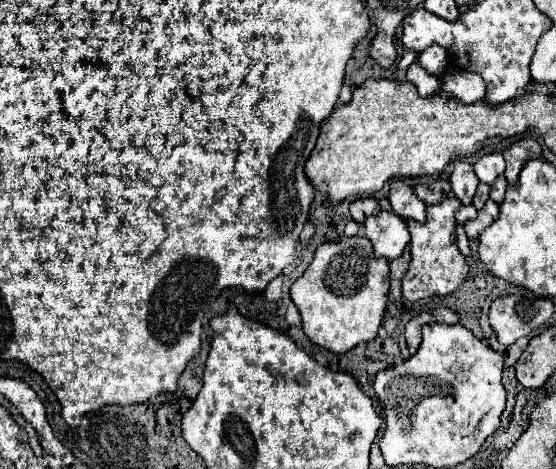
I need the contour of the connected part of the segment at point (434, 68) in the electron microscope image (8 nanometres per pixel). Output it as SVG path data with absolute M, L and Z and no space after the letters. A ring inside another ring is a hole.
M433 45L433 47L425 49L423 53L419 53L417 63L419 63L427 73L431 73L431 75L441 75L441 73L447 69L447 63L449 63L447 59L449 59L447 51L445 51L443 47L439 47L439 45Z

